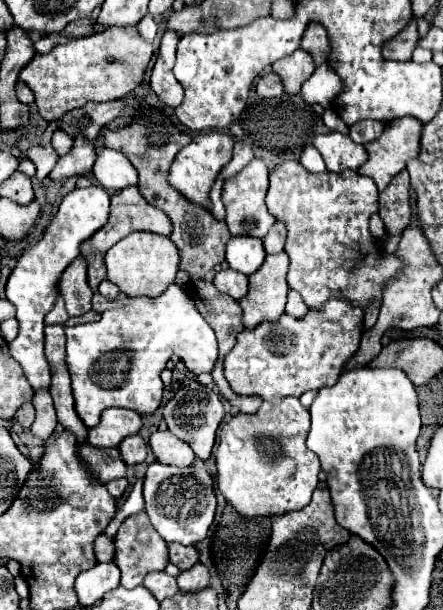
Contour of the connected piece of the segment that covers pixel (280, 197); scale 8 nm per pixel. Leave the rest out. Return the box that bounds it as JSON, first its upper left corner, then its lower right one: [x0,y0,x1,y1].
[266,160,404,310]

